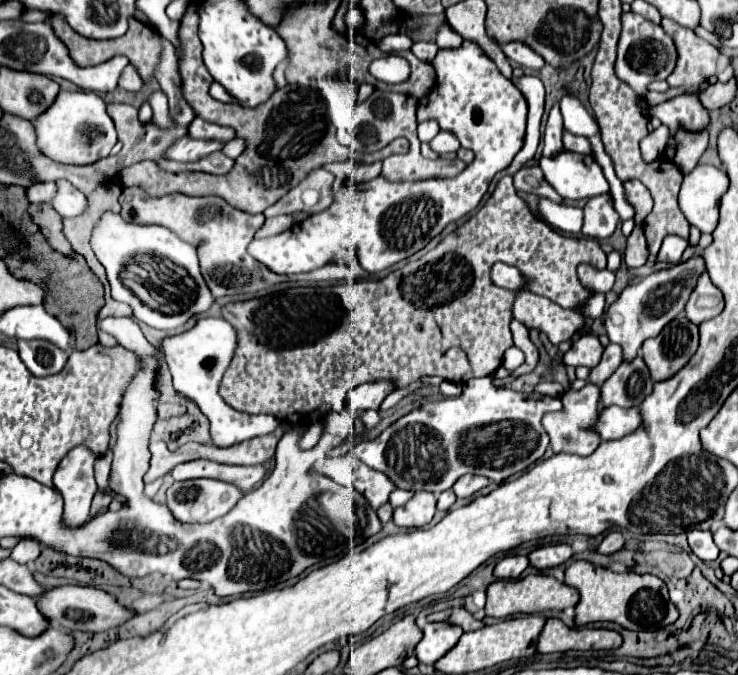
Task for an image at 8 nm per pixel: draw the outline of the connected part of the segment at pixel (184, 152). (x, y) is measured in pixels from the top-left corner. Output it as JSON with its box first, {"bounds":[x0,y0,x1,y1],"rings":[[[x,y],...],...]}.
{"bounds":[165,137,223,162],"rings":[[[183,137],[174,142],[167,153],[165,159],[179,162],[191,162],[223,149],[223,143],[215,143],[215,141],[197,141],[191,137]]]}

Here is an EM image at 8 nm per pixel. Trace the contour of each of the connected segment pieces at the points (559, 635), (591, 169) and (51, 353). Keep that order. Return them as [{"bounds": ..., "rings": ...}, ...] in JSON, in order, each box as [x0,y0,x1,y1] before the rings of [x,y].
[{"bounds":[537,619,623,653],"rings":[[[547,619],[545,633],[537,643],[539,653],[565,653],[565,651],[607,651],[623,645],[623,637],[609,629],[571,629],[561,619]]]},{"bounds":[539,151,609,199],"rings":[[[561,151],[551,159],[541,157],[539,167],[547,183],[563,199],[589,199],[609,193],[609,183],[599,163],[581,153]]]},{"bounds":[19,341,69,377],"rings":[[[19,341],[19,357],[35,377],[61,373],[69,359],[67,353],[61,353],[61,349],[47,341]]]}]

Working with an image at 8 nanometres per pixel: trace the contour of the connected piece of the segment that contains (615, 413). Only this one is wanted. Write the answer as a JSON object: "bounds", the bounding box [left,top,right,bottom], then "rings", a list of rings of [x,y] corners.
{"bounds":[593,405,641,441],"rings":[[[611,405],[611,407],[605,407],[599,411],[593,431],[599,433],[601,441],[609,441],[609,439],[621,439],[621,437],[633,433],[639,425],[641,425],[639,407],[623,409],[623,407]]]}

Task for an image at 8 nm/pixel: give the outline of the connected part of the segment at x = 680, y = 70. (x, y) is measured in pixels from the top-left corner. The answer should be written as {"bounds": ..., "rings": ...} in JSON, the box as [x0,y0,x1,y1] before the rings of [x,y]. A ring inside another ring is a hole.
{"bounds":[647,19,719,105],"rings":[[[663,19],[661,21],[661,27],[665,29],[665,33],[675,41],[675,47],[677,47],[677,67],[675,71],[667,77],[667,83],[671,85],[671,89],[667,93],[647,93],[647,101],[649,105],[657,105],[657,103],[663,103],[675,95],[681,95],[685,91],[697,91],[697,85],[705,79],[709,79],[711,75],[715,75],[715,69],[717,69],[717,57],[719,57],[719,51],[703,41],[701,37],[697,37],[691,29],[685,29],[681,25],[677,25],[675,21],[669,21],[669,19]]]}

